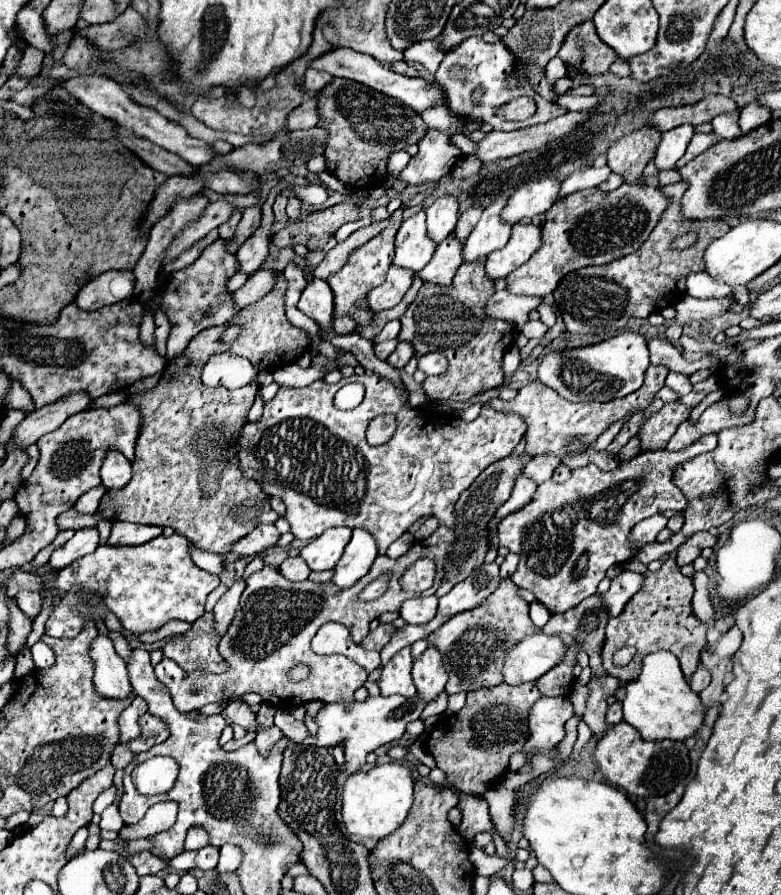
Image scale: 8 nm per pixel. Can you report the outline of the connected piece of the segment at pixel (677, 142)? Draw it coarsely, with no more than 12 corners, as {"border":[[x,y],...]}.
{"border":[[692,124],[662,134],[654,164],[674,170],[694,136]]}

